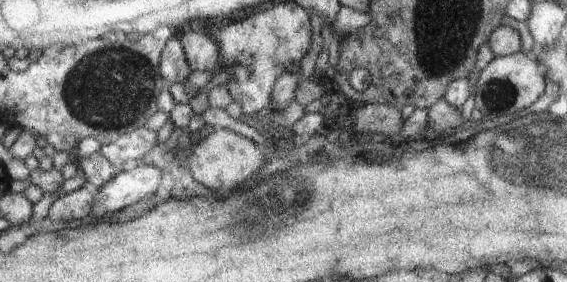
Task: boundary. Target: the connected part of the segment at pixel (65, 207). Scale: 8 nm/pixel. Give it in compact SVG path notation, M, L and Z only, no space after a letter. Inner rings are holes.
M84 184L80 190L58 198L50 210L50 216L54 220L76 220L76 218L84 220L86 216L94 214L94 206L96 206L94 196L96 196L96 190Z

